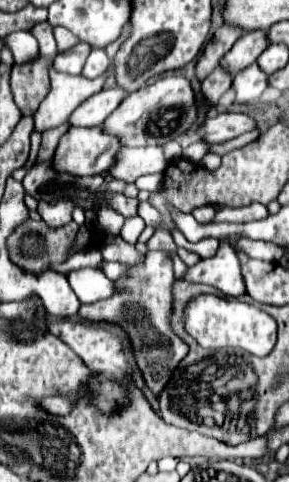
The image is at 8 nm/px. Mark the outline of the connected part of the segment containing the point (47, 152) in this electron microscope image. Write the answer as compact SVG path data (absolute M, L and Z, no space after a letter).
M58 126L58 128L52 128L52 130L48 130L48 132L42 134L40 150L38 150L38 156L36 156L34 164L40 164L40 162L44 162L44 160L50 160L52 152L54 152L56 146L58 146L60 136L62 136L66 130L68 130L68 126Z

